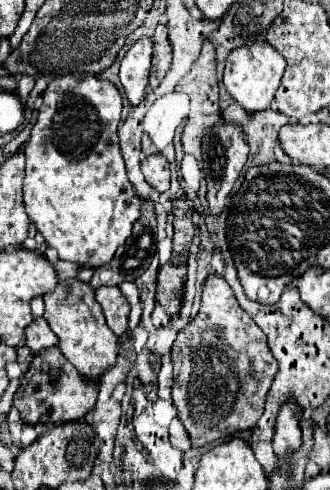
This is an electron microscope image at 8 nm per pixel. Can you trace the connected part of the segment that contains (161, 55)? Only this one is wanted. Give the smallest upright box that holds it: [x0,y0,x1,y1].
[149,25,171,89]

